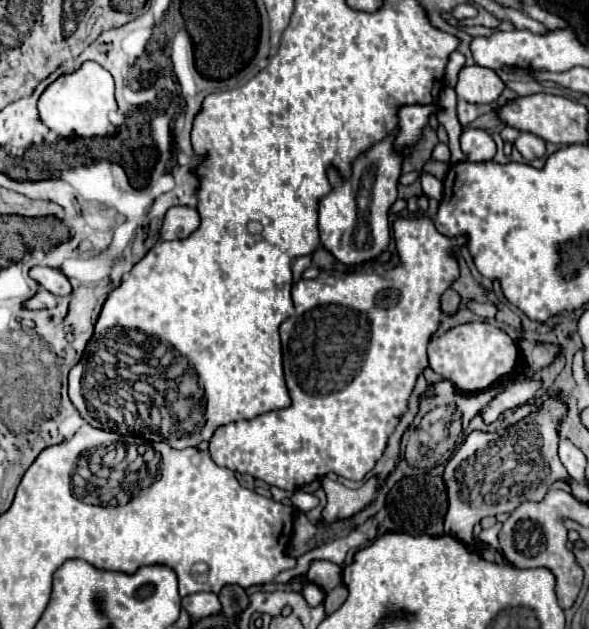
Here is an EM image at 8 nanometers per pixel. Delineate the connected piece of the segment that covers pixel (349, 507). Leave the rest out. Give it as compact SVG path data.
M321 478L321 486L327 494L327 506L323 508L323 520L325 522L335 522L341 518L349 518L363 510L367 504L373 502L377 488L377 480L371 478L367 480L361 488L349 490L343 484L331 480L331 478Z

